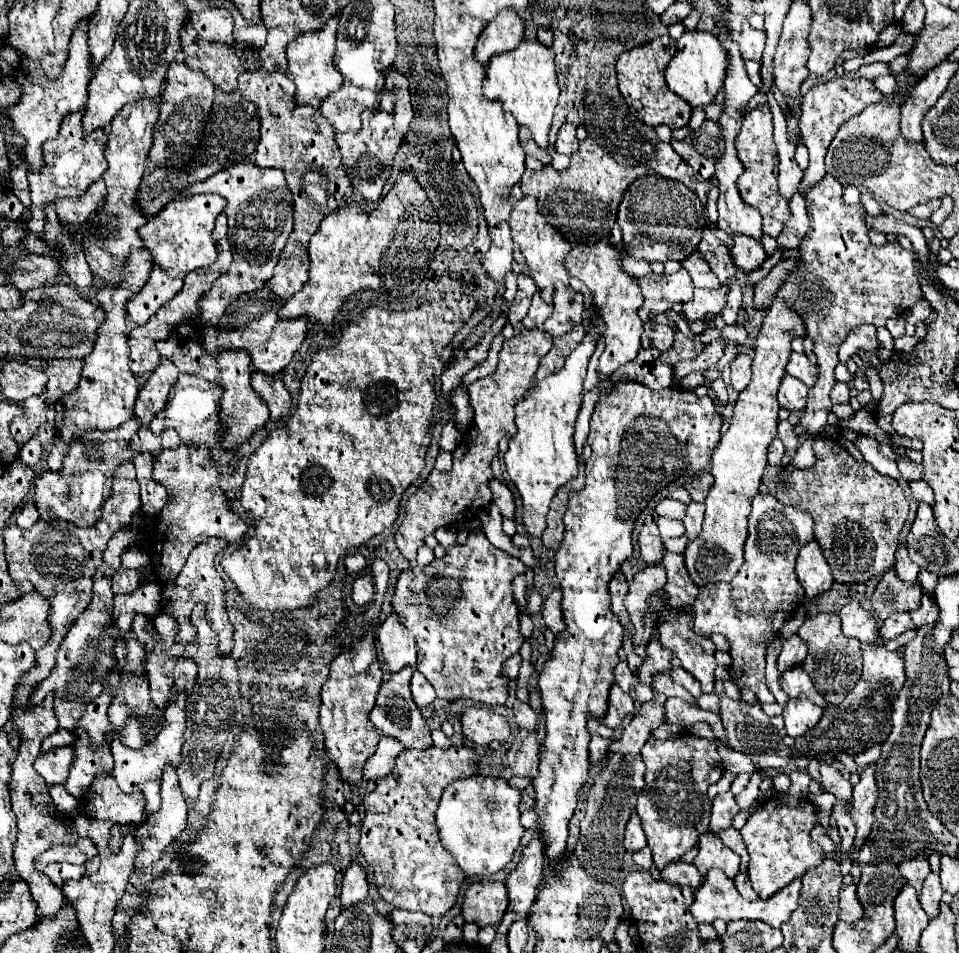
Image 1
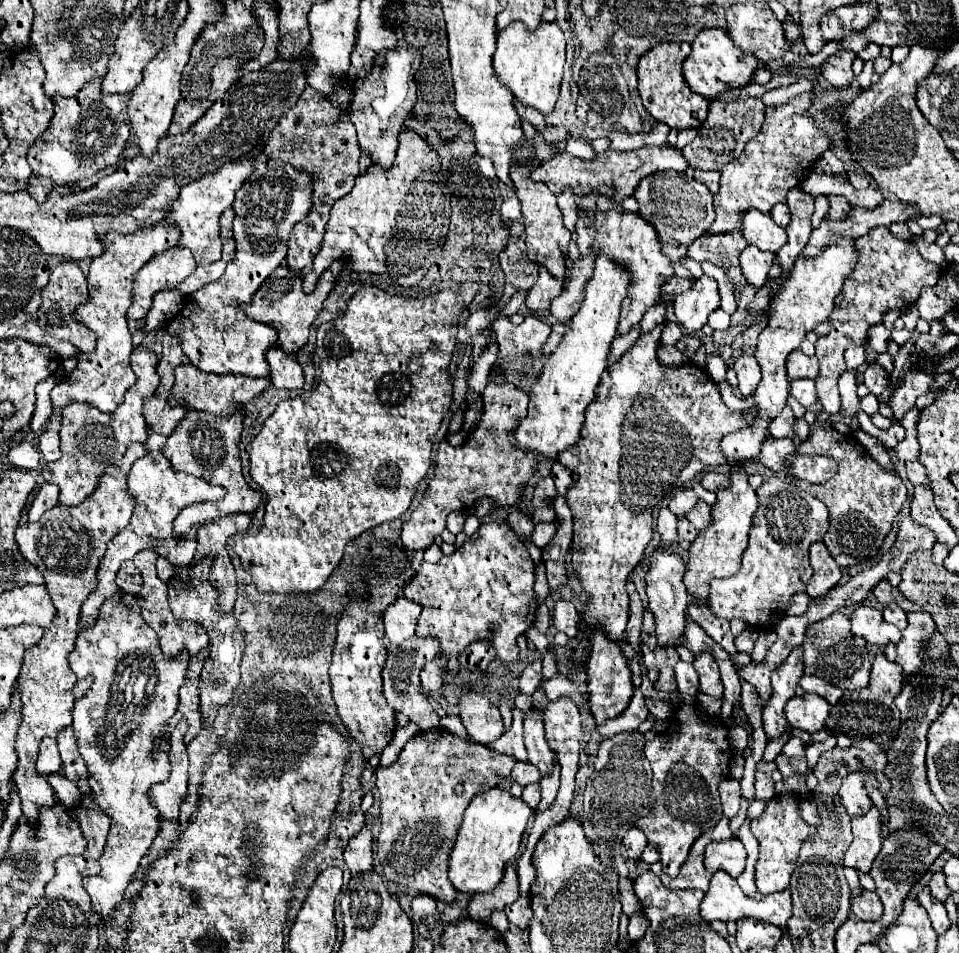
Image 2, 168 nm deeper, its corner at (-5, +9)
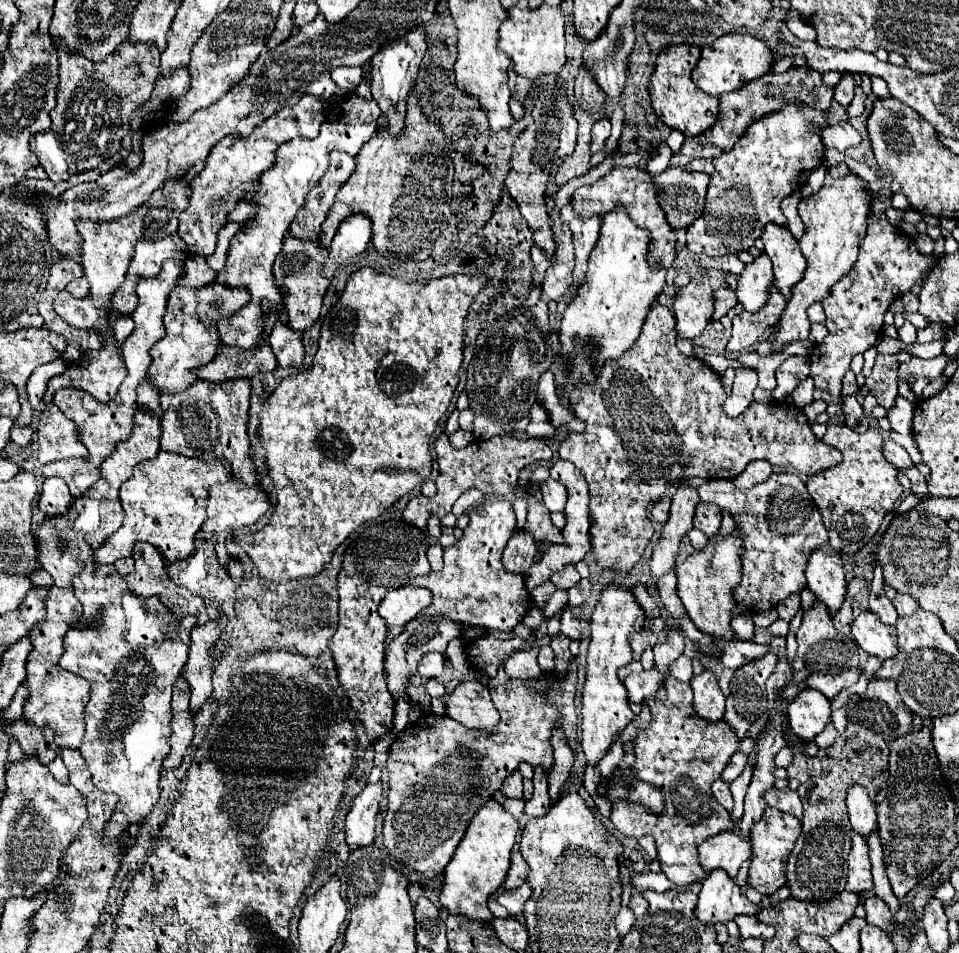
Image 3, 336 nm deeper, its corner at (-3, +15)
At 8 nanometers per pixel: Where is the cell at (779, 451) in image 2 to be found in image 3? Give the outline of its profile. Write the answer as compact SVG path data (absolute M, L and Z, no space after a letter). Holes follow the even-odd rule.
M656 303L648 317L646 317L646 323L642 327L642 333L640 337L636 339L636 343L618 359L610 359L610 361L604 361L602 367L596 367L594 365L594 373L596 373L596 381L594 383L582 383L582 385L576 385L568 399L570 399L570 405L574 409L574 413L584 419L586 423L586 429L582 433L570 433L562 443L560 443L560 459L566 459L566 461L572 461L580 471L582 475L586 477L588 481L588 487L590 487L590 517L592 517L592 527L590 527L590 537L592 537L592 551L596 553L598 557L598 563L602 567L614 567L618 569L618 573L624 577L642 557L652 533L654 533L654 527L652 527L652 521L648 517L648 509L650 509L650 503L660 499L662 495L666 495L666 489L668 485L674 485L676 479L690 479L690 477L702 477L702 479L736 479L746 467L750 461L756 461L756 459L766 459L768 463L772 463L774 469L778 471L788 471L792 469L794 473L798 475L814 475L822 469L828 469L828 467L834 467L842 461L842 453L838 449L834 449L832 445L826 445L824 441L820 441L814 431L810 429L810 423L808 423L808 417L804 415L802 409L790 405L790 403L752 403L748 407L746 413L742 413L740 417L732 419L732 417L726 417L722 405L724 405L724 399L728 397L722 389L722 383L720 383L720 375L714 373L702 359L696 359L696 357L686 357L680 353L680 349L676 347L676 321L674 321L674 313Z

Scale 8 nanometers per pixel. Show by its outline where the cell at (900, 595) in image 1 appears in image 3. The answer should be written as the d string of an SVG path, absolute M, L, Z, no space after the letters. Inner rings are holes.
M886 587L886 597L888 597L888 599L892 601L892 605L896 607L898 617L906 617L906 615L910 615L910 613L918 611L918 603L916 603L912 597L902 595L902 593L894 591L892 587Z

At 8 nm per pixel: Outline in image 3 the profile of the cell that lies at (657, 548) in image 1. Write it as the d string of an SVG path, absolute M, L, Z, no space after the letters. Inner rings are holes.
M662 497L660 501L656 501L654 507L652 507L652 517L654 517L654 521L664 523L666 517L668 517L668 513L670 513L670 505L672 505L672 499L670 499L670 497Z

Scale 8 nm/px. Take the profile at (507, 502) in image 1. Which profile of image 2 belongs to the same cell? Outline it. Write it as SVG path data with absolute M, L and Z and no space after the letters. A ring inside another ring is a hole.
M510 507L508 523L510 523L510 527L516 531L516 535L518 535L518 537L522 537L522 539L530 537L530 535L532 535L532 531L534 531L534 523L532 523L530 515L528 515L528 513L524 513L524 511L520 511L518 507Z

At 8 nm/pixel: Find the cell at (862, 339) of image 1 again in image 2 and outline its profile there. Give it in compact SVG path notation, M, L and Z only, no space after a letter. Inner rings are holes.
M878 323L876 327L872 327L868 331L868 343L866 343L866 347L870 347L876 353L884 353L888 339L890 339L890 331L886 331L884 325Z

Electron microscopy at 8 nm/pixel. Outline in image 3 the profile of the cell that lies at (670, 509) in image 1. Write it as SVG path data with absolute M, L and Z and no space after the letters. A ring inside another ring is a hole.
M772 473L764 483L758 483L746 491L738 489L732 481L704 481L698 487L698 493L702 501L714 503L726 509L734 517L734 523L738 531L742 533L742 545L744 545L742 583L734 591L736 603L744 607L772 609L778 605L778 601L782 601L790 593L802 591L806 587L804 569L808 565L810 553L828 541L828 531L822 523L822 515L818 513L812 497L806 491L804 481L796 473Z

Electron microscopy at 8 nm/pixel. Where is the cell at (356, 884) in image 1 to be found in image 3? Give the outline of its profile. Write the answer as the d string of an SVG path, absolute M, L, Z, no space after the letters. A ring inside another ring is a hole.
M380 781L374 785L366 785L364 791L356 795L350 813L346 815L346 843L352 849L370 845L374 841L374 825L380 797L382 797Z

